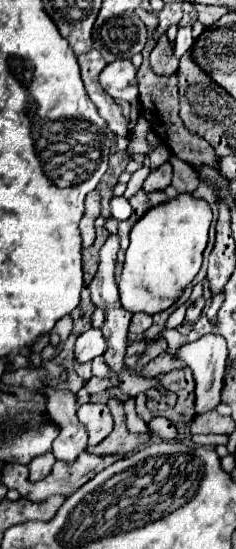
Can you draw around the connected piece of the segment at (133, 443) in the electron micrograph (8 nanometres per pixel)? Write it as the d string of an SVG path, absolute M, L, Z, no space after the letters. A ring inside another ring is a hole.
M110 400L108 408L114 416L114 430L110 432L110 436L106 436L98 446L88 448L88 454L96 454L96 456L108 456L108 454L120 454L126 456L130 452L134 452L138 446L146 444L150 440L150 434L130 434L126 430L126 420L124 420L124 410L122 410L122 402L118 400Z

